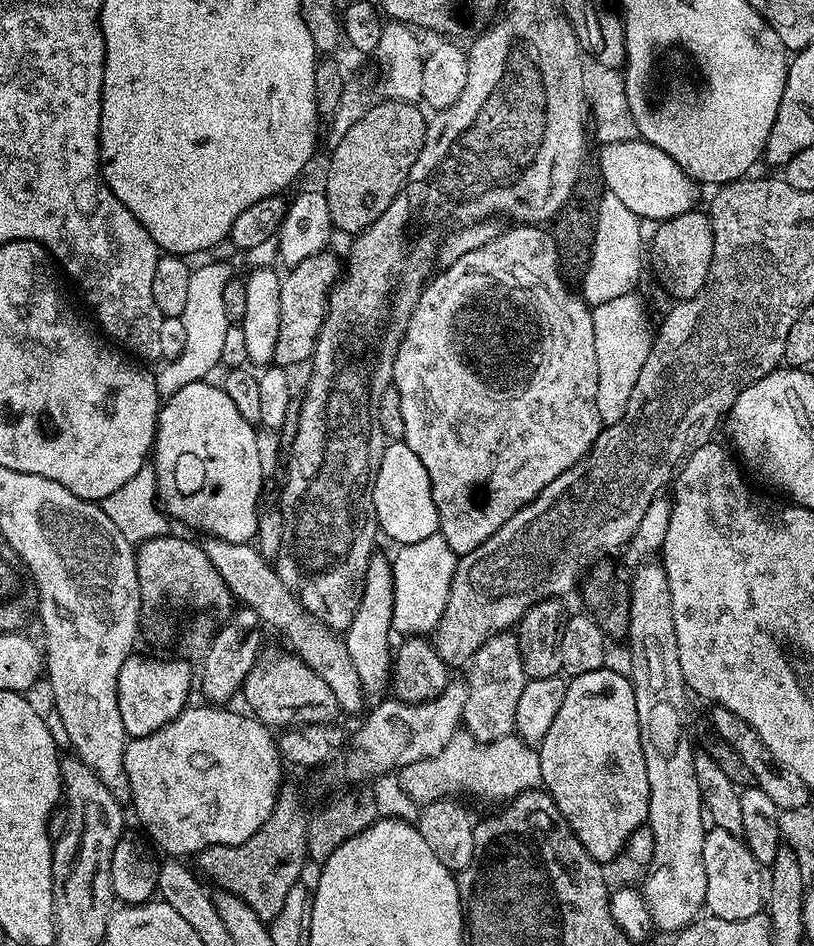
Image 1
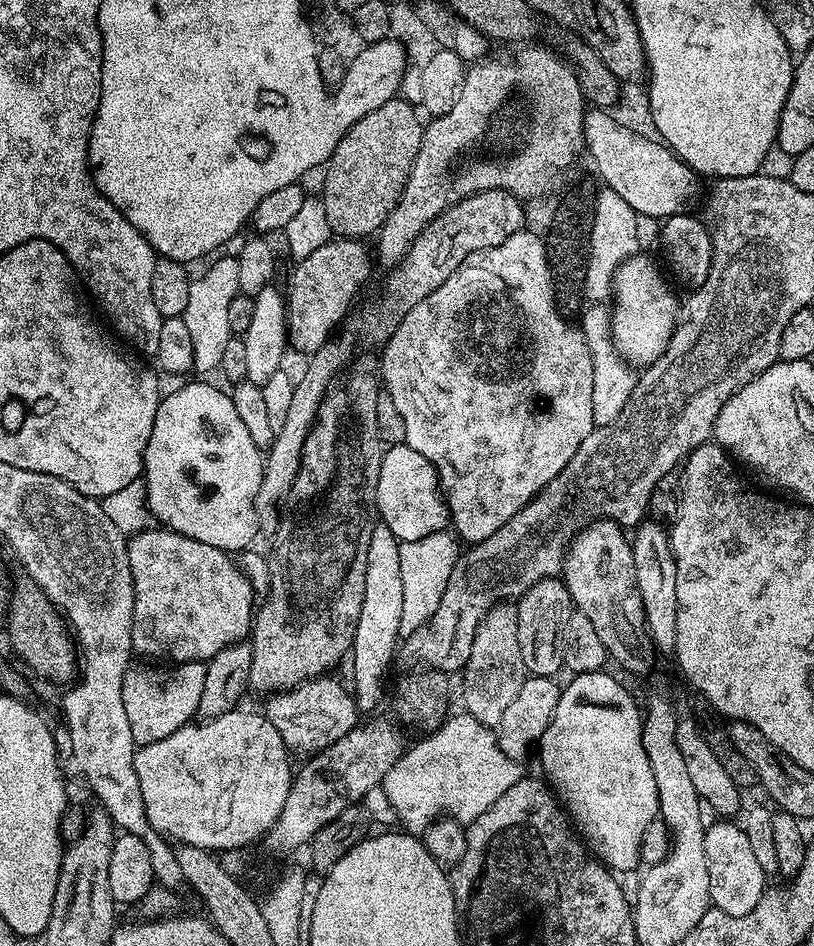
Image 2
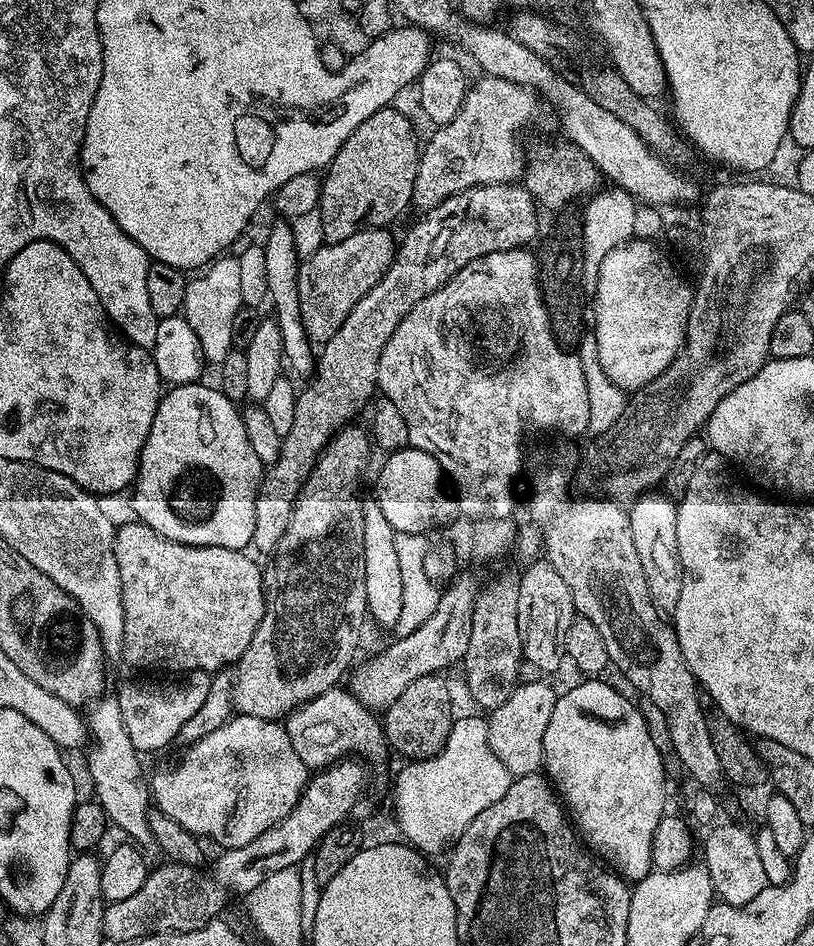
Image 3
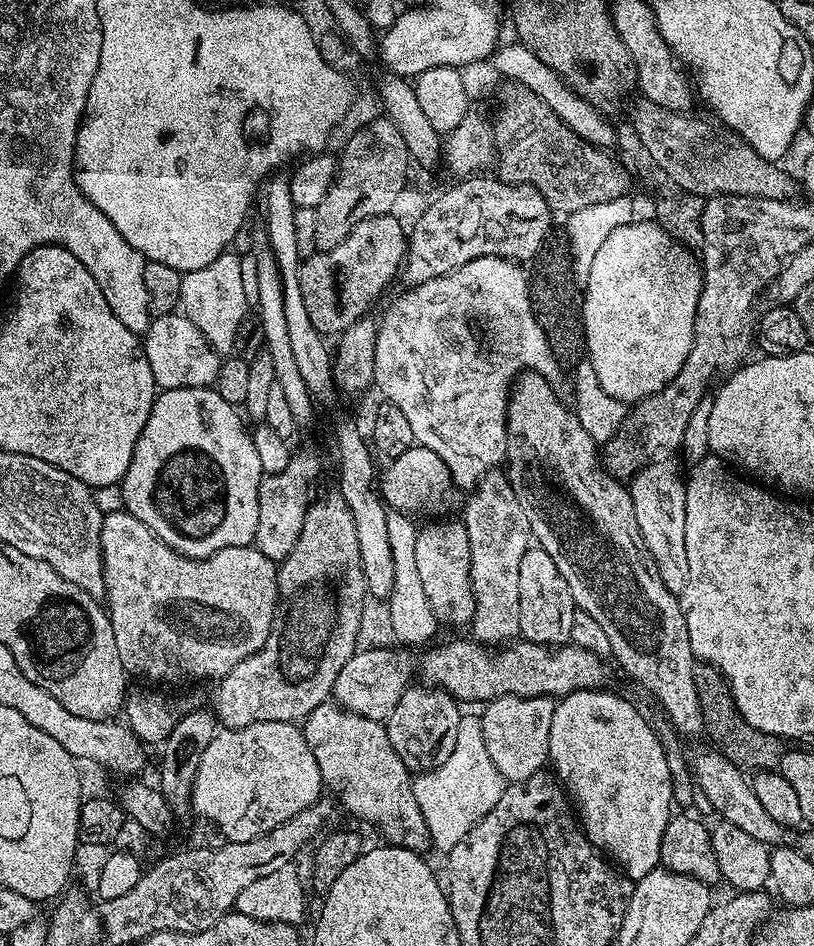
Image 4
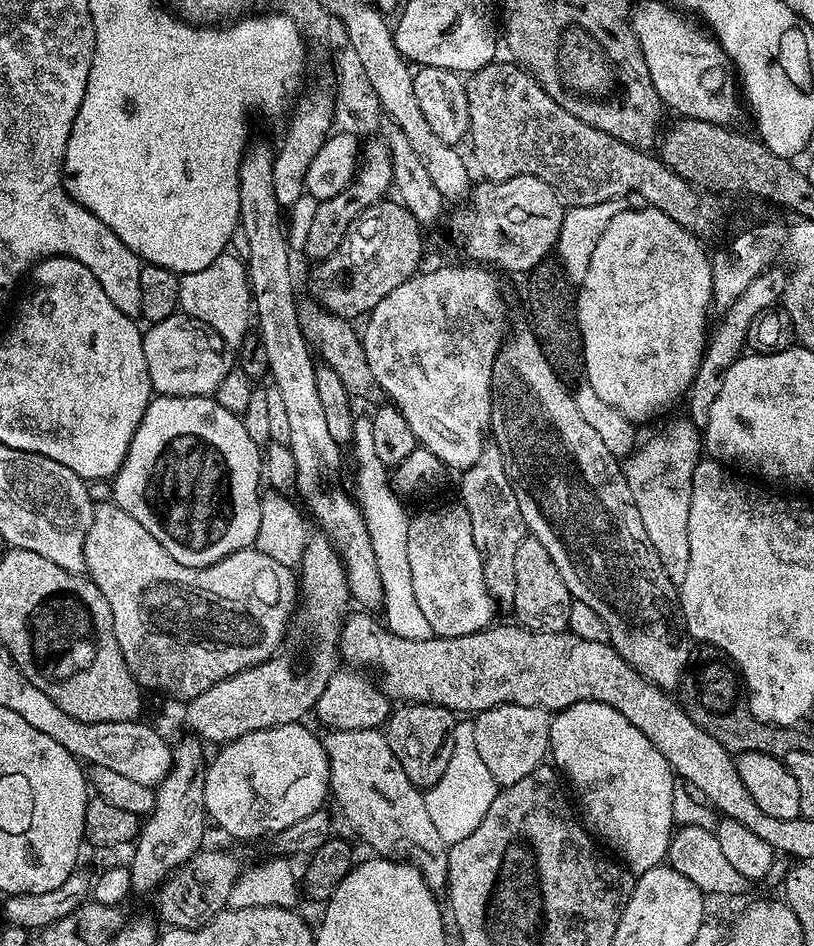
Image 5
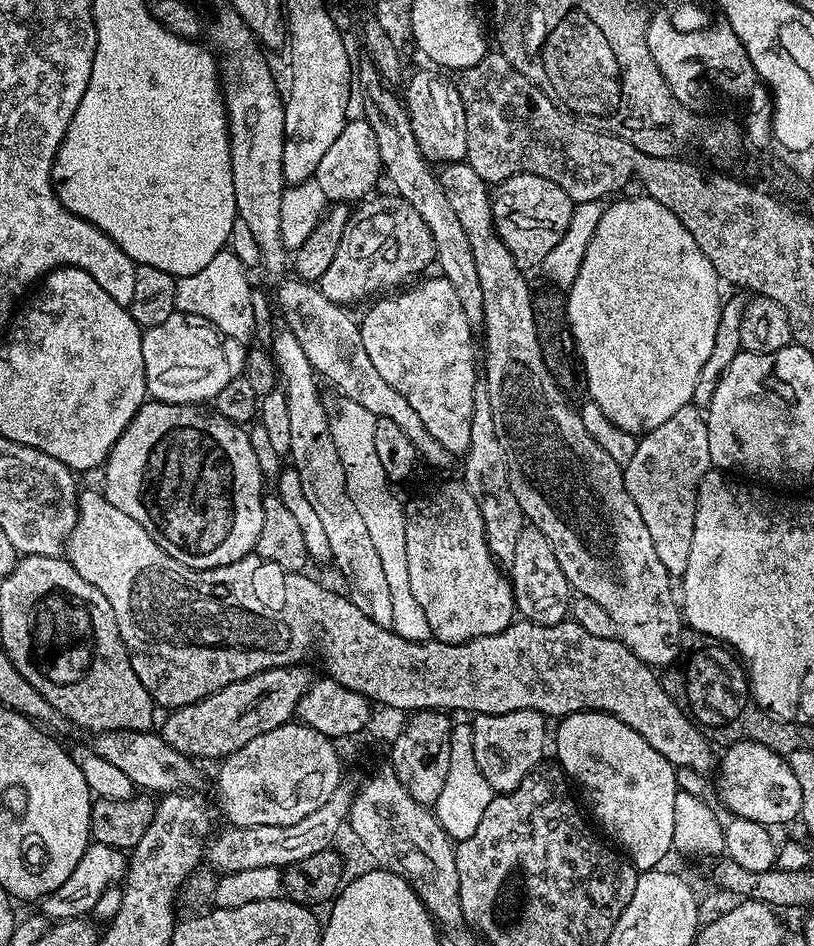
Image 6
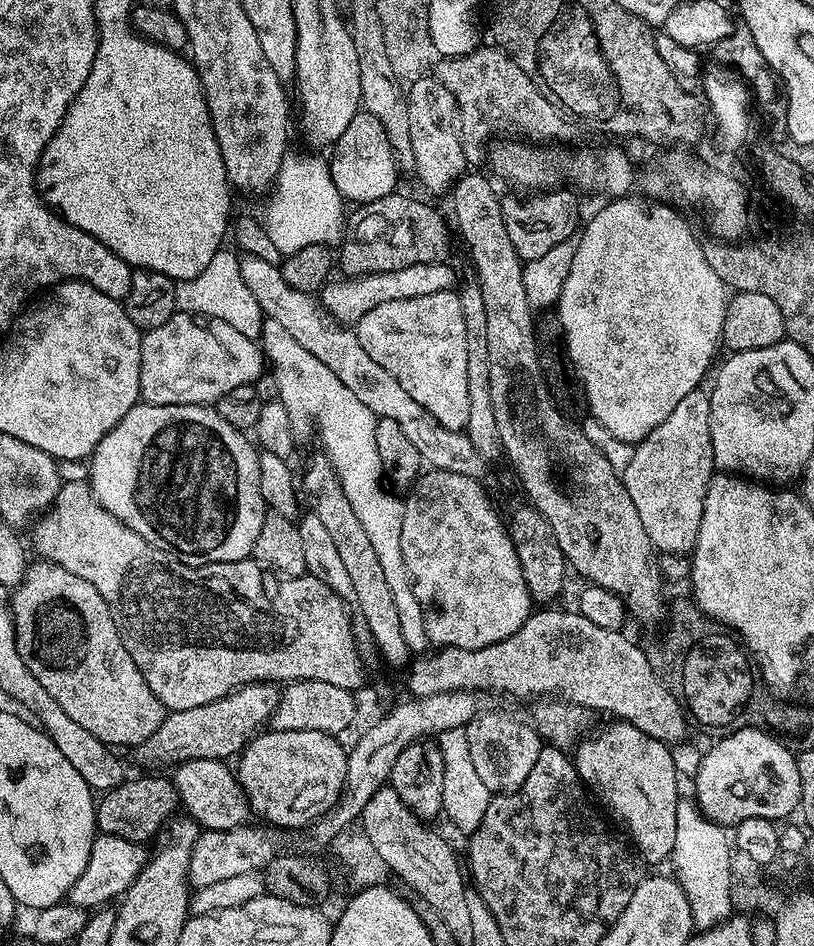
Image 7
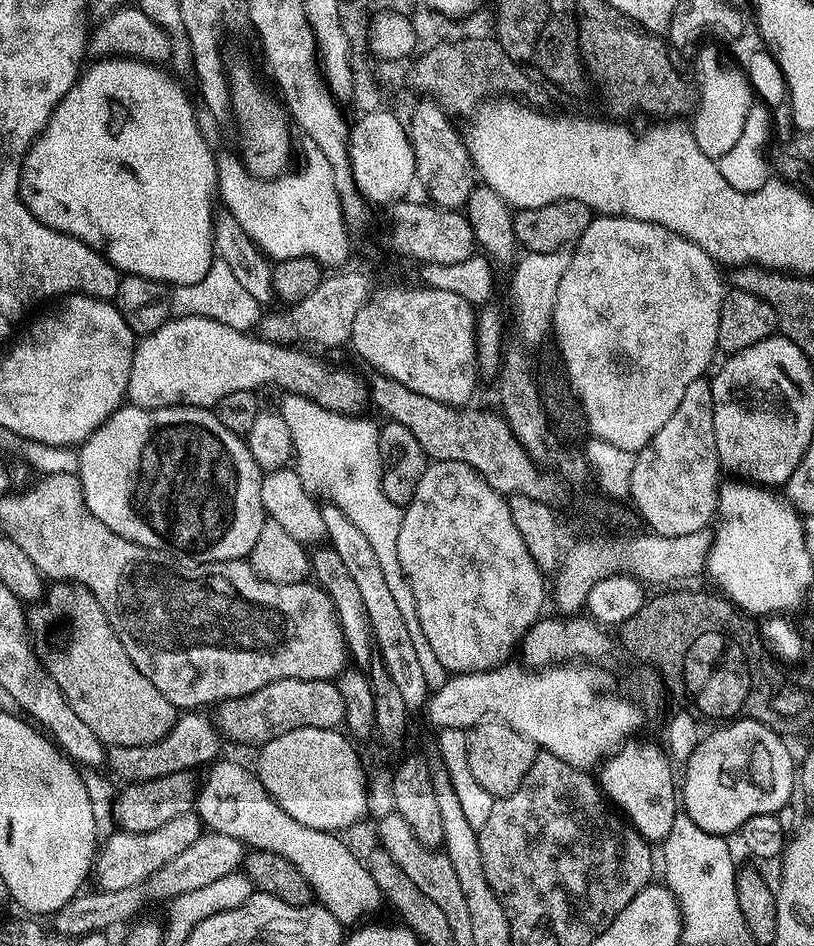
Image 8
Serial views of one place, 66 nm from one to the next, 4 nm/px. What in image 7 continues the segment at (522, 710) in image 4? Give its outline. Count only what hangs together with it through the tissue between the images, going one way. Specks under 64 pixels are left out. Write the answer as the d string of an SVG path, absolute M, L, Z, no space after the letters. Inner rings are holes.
M488 712L471 720L466 726L466 738L470 742L470 759L474 761L474 771L482 778L485 786L493 794L503 794L518 790L526 782L534 762L542 747L542 737L531 723L523 724L504 712Z

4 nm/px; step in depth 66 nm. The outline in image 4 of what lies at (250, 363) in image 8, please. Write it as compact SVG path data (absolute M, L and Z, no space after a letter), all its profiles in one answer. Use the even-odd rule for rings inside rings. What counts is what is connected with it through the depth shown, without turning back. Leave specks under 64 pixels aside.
M183 314L157 316L142 333L146 362L154 370L156 387L160 390L207 388L215 385L222 356L212 348L202 331Z

